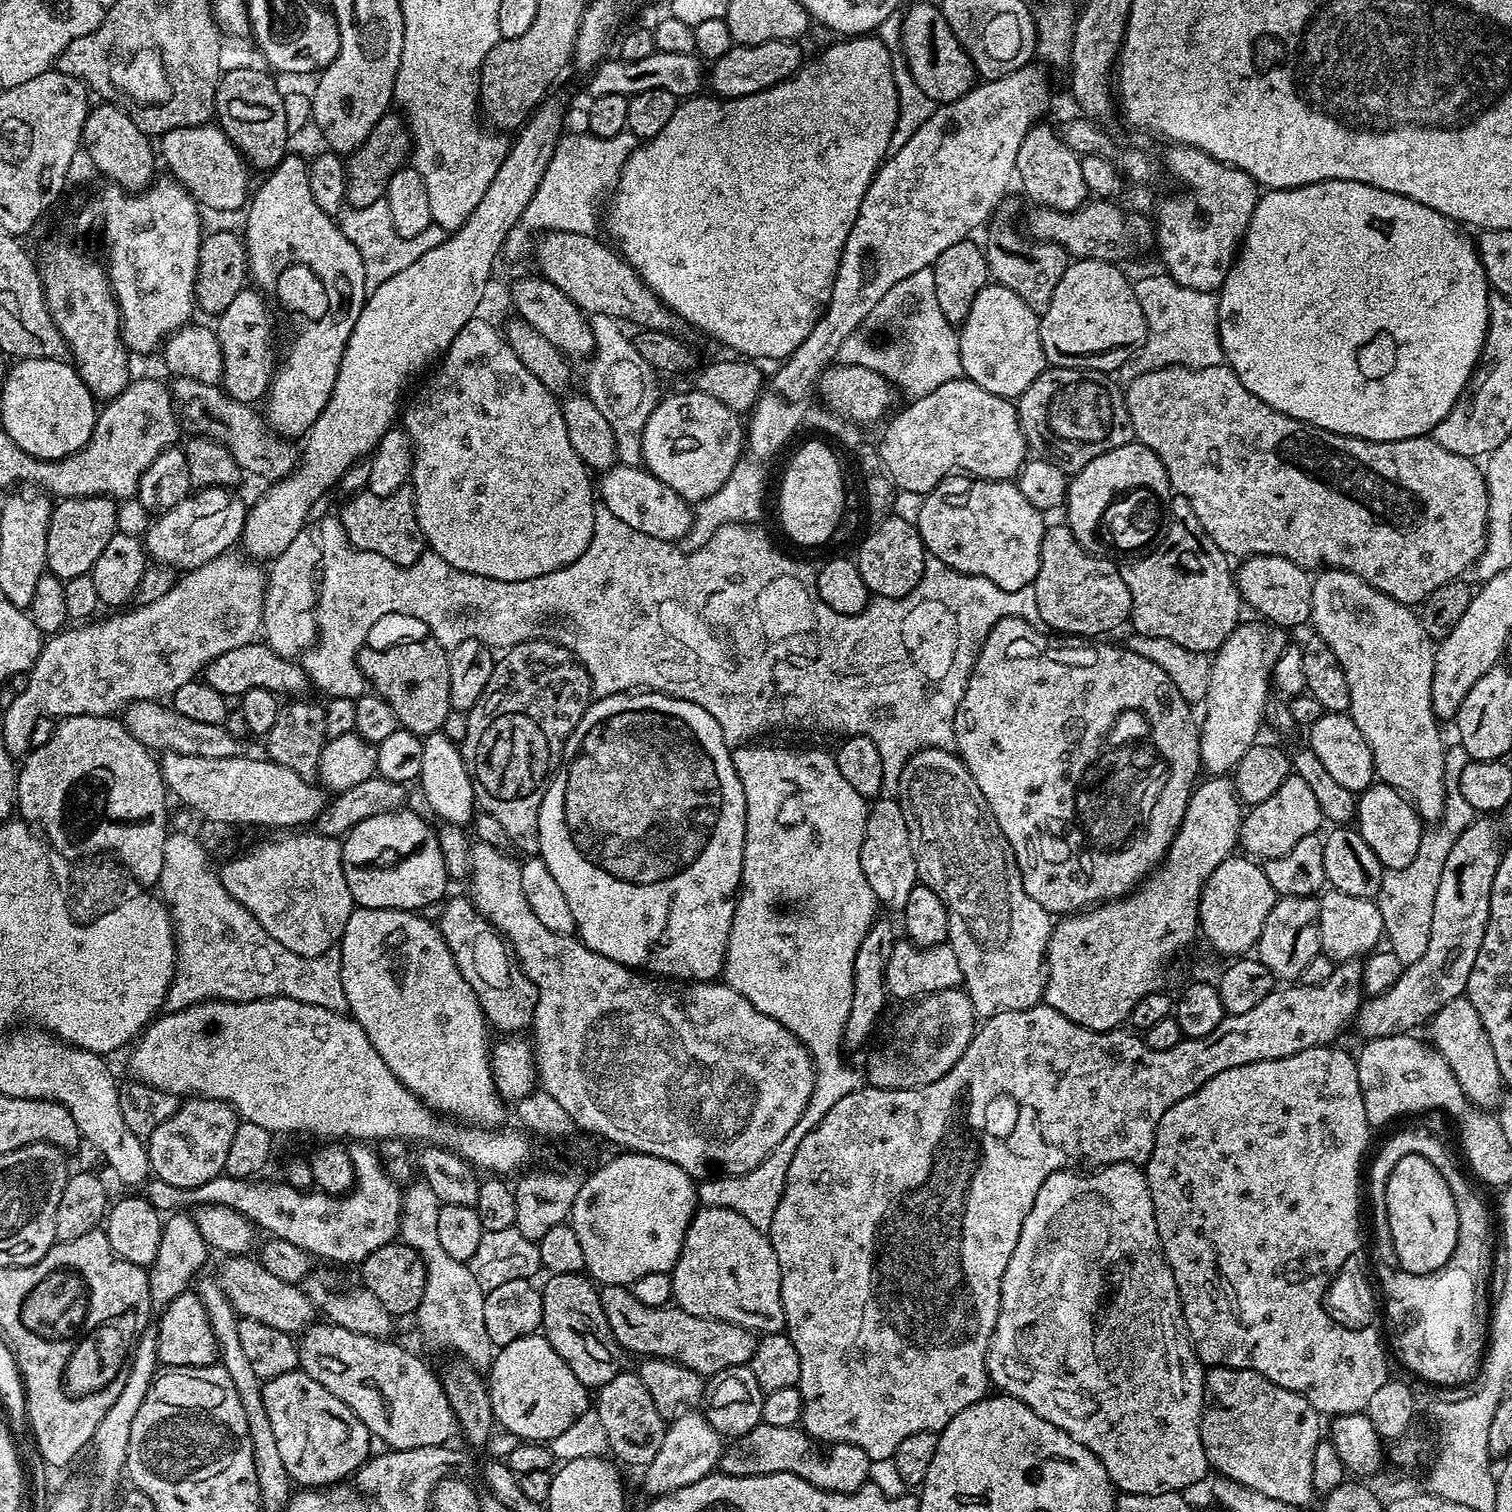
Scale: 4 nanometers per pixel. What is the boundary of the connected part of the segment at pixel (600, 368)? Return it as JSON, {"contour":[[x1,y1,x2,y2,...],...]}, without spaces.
{"contour":[[591,314,593,349,590,353,592,361,584,372,586,395,592,399,594,406,602,410,606,422,614,426,614,442,616,443,616,459,626,466,641,467,642,430,646,426,646,418,655,410,662,399,658,373,655,368,638,354,635,343,623,332,621,321,606,314]]}

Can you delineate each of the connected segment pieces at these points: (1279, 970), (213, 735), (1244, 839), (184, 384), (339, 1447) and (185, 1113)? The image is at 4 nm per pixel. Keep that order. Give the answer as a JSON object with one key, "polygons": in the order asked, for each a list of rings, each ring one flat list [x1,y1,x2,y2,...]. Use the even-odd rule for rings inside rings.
{"polygons":[[[1281,896,1270,910,1270,918,1266,918,1266,926,1262,926,1260,941,1254,952,1261,962,1276,976,1280,982,1299,981,1302,970,1320,951,1320,935,1318,934,1318,914,1320,901,1316,896,1294,898]],[[139,700,129,704,122,712,122,723,150,750,157,753,177,752,194,758,234,758,241,755,241,737,230,734,224,724,198,722,195,718,186,718,178,714,175,708,158,700],[157,748,157,749,156,749]],[[1293,774,1278,786,1278,790,1274,790,1274,794,1270,794,1270,798,1266,798,1266,802,1258,802,1247,809,1240,825,1238,844,1249,857,1266,861,1286,854,1286,850,1293,848,1301,838,1306,838,1306,834,1320,832,1320,824,1324,823,1324,815,1318,806,1318,798,1314,798,1310,790,1310,782]],[[185,376,173,379,170,384,172,399,178,405,178,416,186,425,189,433,198,436,207,436,212,440,216,440,233,455,237,466,245,473,253,472,256,476,261,476,267,482,275,482,282,480,284,477,292,473,292,469,298,464,298,448,296,448,291,439,281,438,268,427,265,417,260,416,255,411,257,410,251,404,243,404,234,398,230,398,228,393,221,390,217,385,198,382,194,378,186,378]],[[303,1370,263,1381,262,1402,266,1402,282,1463,292,1481,305,1489,326,1488,347,1480,373,1451,374,1437,358,1414]],[[204,1096,188,1098,177,1107,173,1114,152,1136,147,1137,148,1161,152,1167,151,1175,157,1176,164,1184,183,1190,202,1186,202,1182,210,1182,210,1178,221,1175,226,1166,226,1154,230,1154,230,1142,234,1142,234,1130,238,1130,241,1121,234,1109,221,1100,207,1100]]]}

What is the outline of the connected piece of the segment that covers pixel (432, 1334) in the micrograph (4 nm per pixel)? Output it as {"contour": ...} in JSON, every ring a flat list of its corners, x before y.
{"contour":[[412,1182,403,1189,400,1202,399,1239,406,1246,418,1250,426,1266,426,1294,414,1314,420,1336,432,1348,449,1348,449,1353,470,1362,478,1370,492,1366,494,1346,486,1334,486,1317,482,1314,485,1289,478,1286,474,1274,463,1260,450,1258,438,1239,438,1210,440,1201,430,1186]]}

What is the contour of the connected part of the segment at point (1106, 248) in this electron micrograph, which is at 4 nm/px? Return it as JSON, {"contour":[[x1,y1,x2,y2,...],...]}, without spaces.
{"contour":[[1108,198,1089,199,1080,208,1075,208,1073,212,1063,212,1053,208,1033,207,1032,213,1028,216,1027,231,1037,240,1052,240,1058,246,1065,248,1069,257,1078,260,1111,260,1121,262,1127,256,1136,256,1139,252,1144,252,1154,244,1154,224,1140,212,1123,212,1118,205,1112,204]]}

